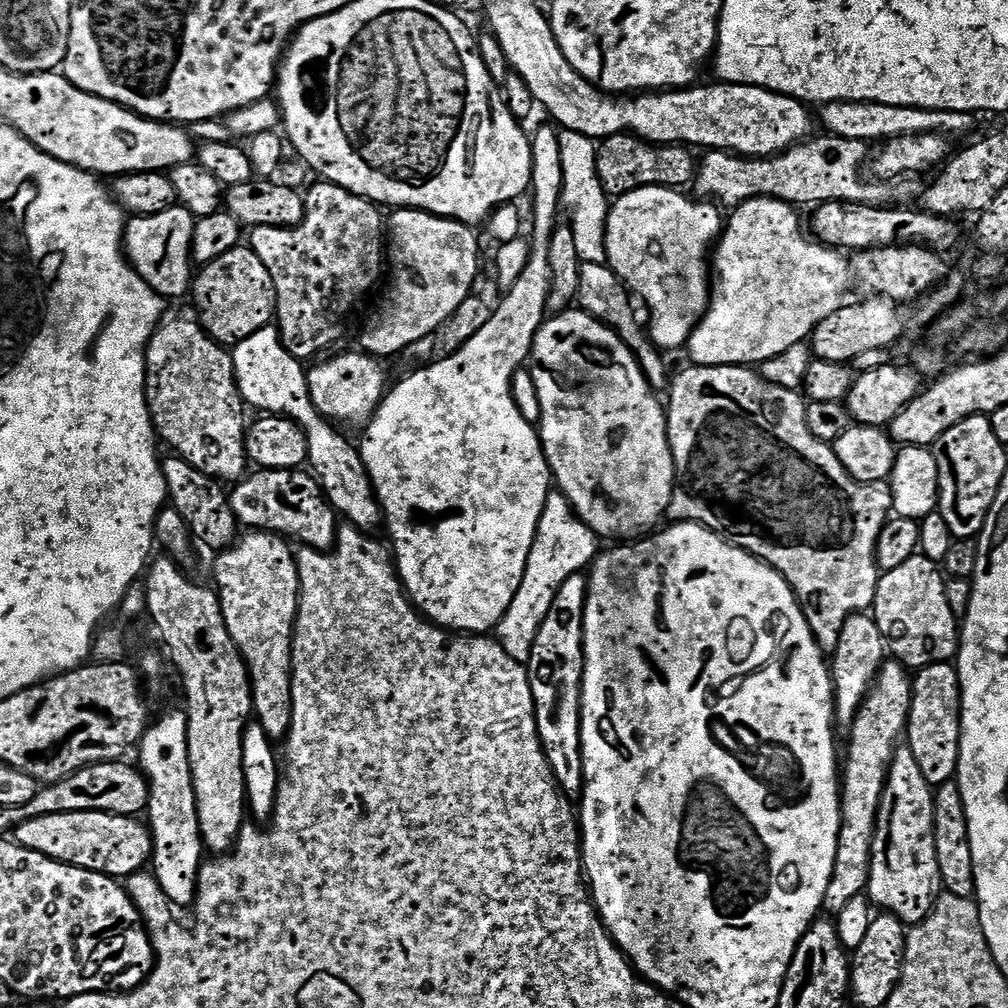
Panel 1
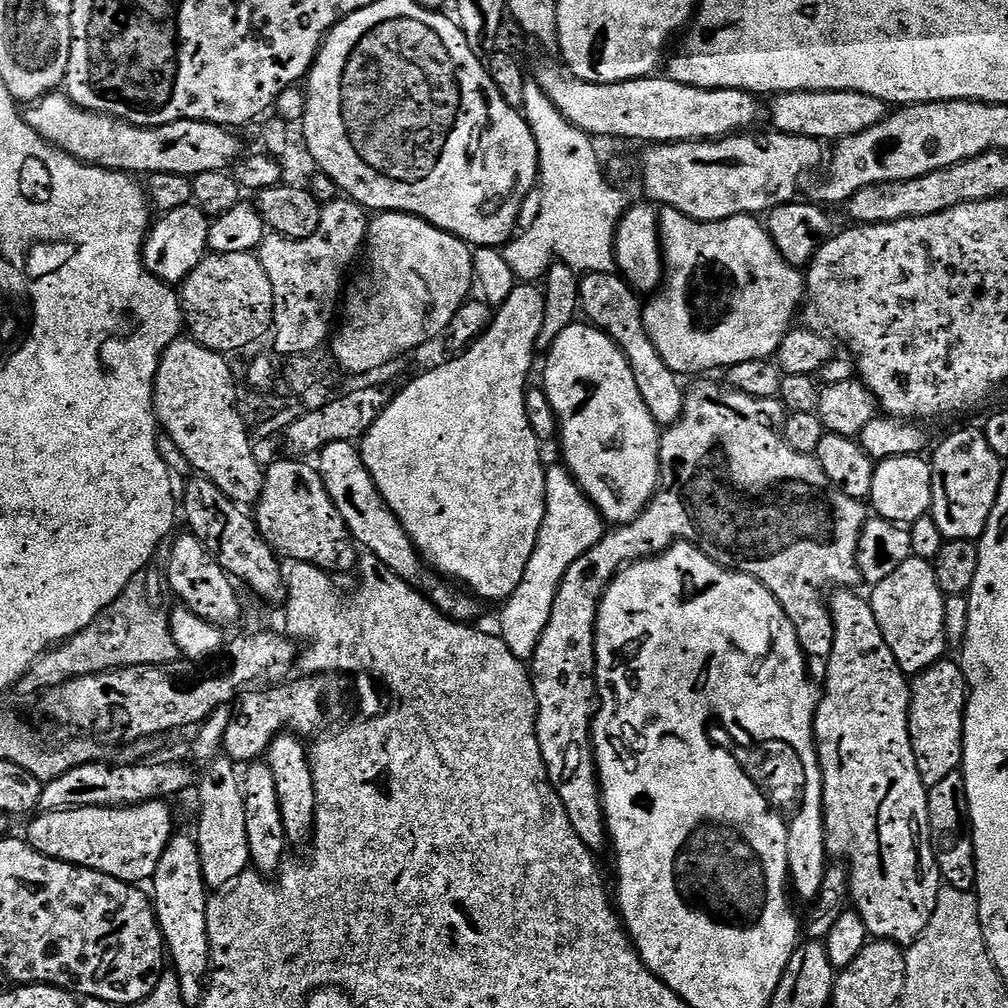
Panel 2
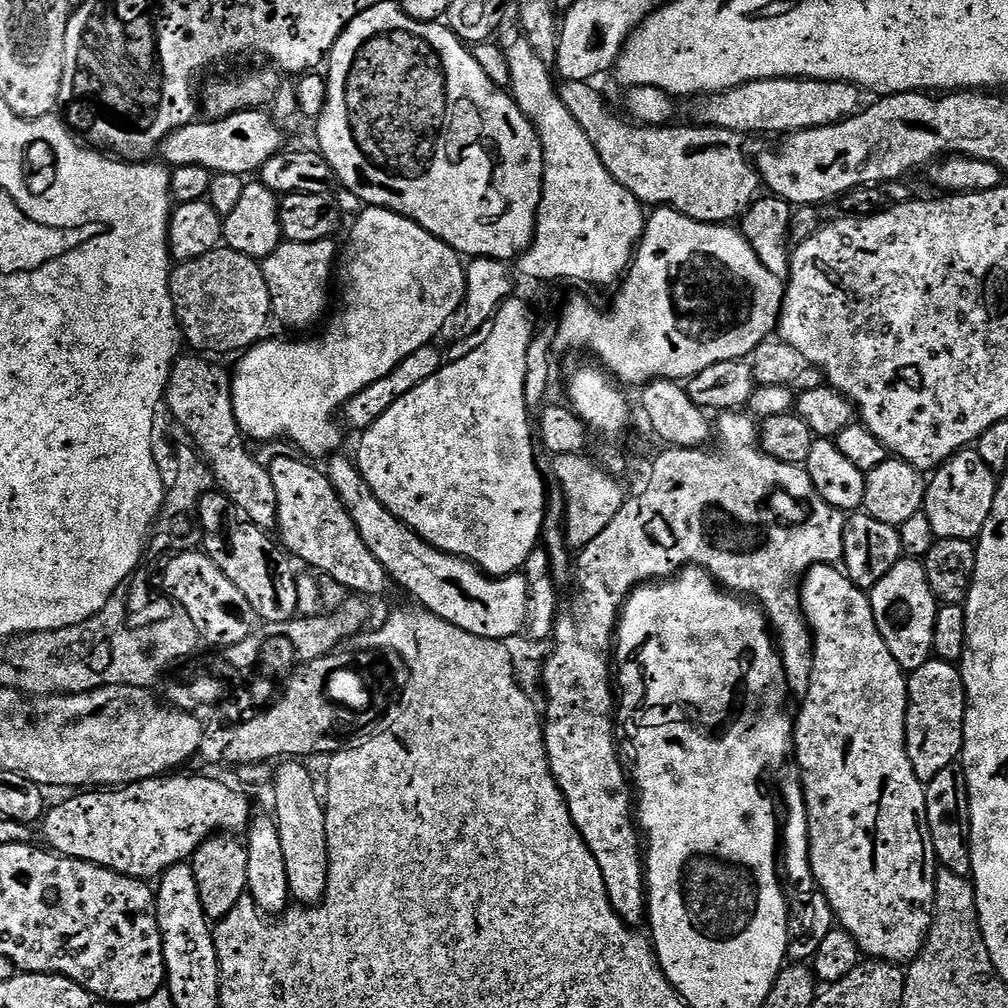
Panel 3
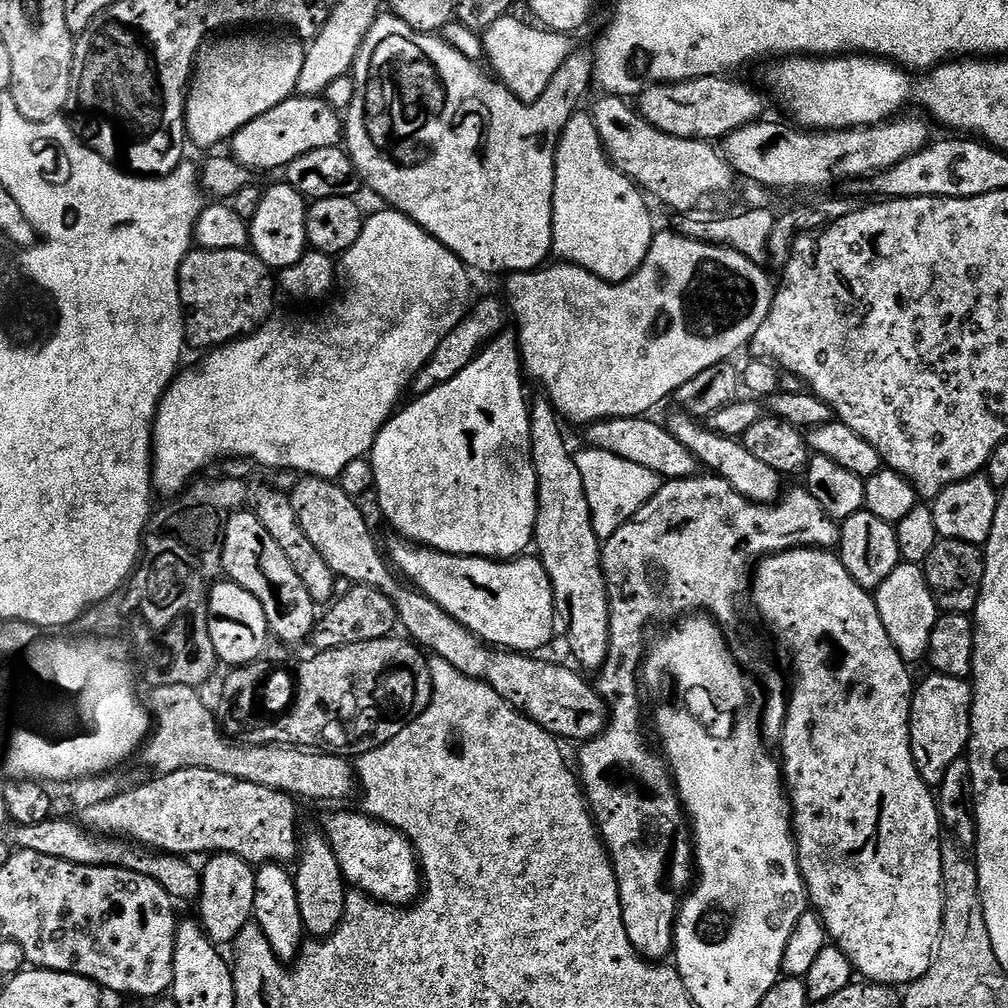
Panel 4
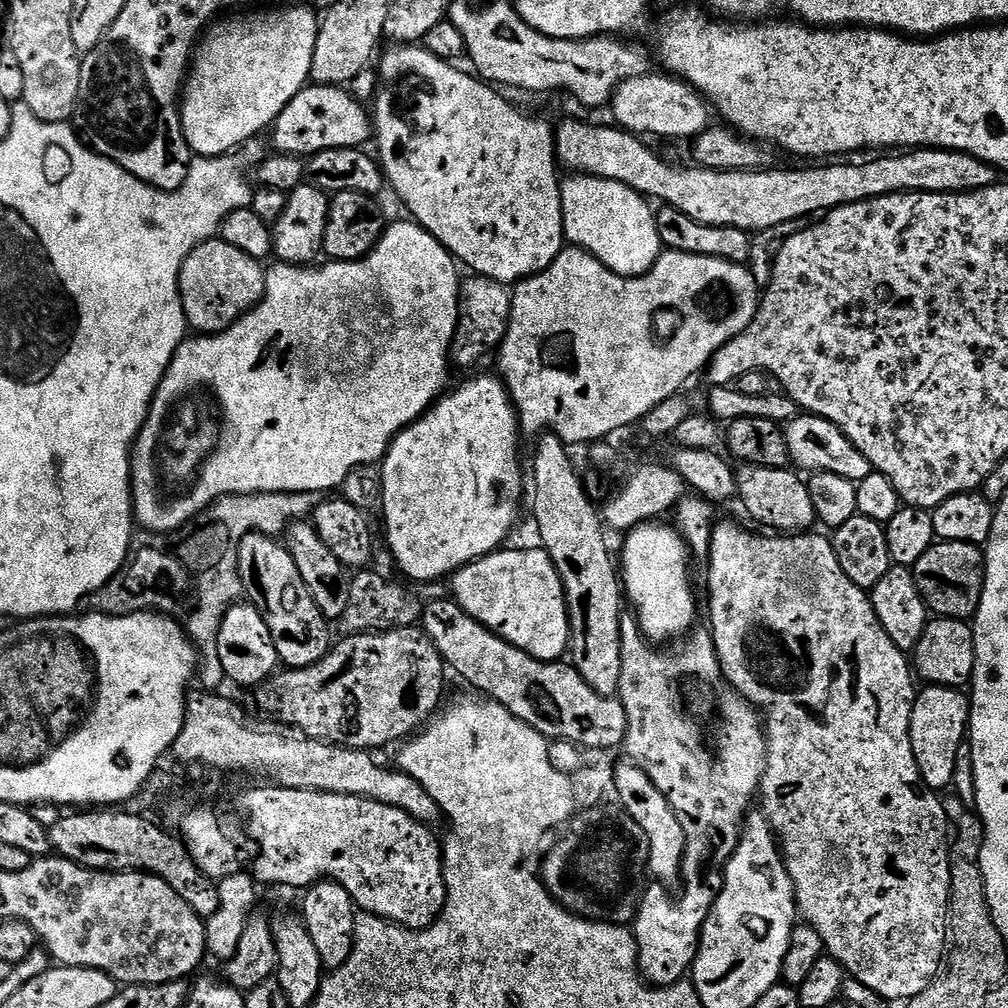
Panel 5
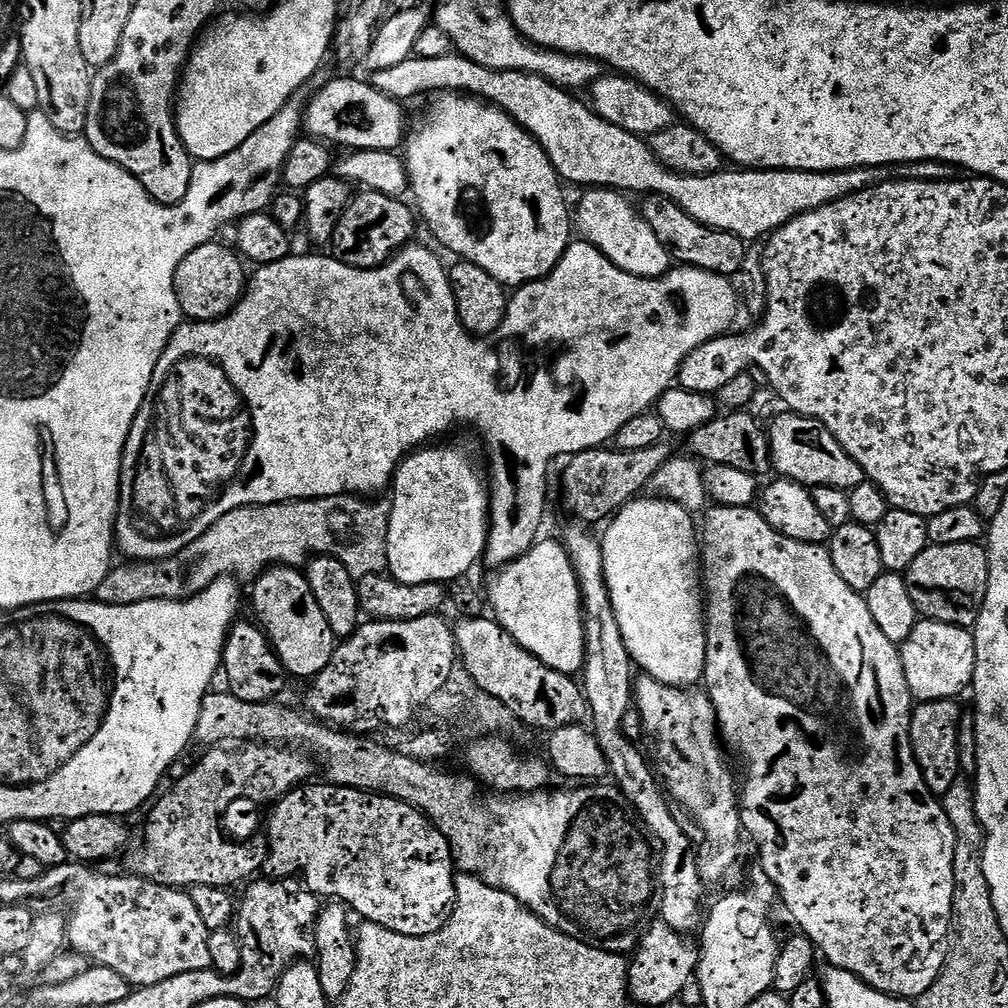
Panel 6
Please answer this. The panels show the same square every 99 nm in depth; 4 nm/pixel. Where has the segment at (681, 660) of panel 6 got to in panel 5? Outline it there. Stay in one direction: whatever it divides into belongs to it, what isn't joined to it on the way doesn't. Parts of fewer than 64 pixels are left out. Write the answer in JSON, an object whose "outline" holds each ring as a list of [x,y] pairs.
{"outline":[[[664,522],[636,525],[623,537],[624,553],[621,556],[619,553],[618,560],[622,565],[622,588],[626,593],[627,603],[629,600],[636,607],[634,615],[639,620],[644,635],[652,642],[669,642],[693,630],[697,623],[696,596],[692,593],[692,572],[688,569],[688,560],[690,561],[688,544],[671,523],[668,523],[669,525],[660,523]]]}

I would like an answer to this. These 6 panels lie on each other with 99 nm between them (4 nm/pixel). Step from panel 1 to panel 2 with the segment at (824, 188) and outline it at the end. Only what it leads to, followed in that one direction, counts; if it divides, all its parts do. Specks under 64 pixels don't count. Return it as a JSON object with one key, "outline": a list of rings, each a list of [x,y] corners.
{"outline":[[[767,130],[761,136],[748,136],[752,134],[733,134],[731,136],[721,136],[719,140],[685,140],[676,144],[653,145],[646,148],[646,152],[642,158],[642,182],[646,197],[651,203],[658,206],[678,209],[680,213],[686,214],[691,220],[725,220],[726,218],[734,218],[735,216],[756,216],[757,214],[767,214],[773,208],[782,206],[783,204],[791,204],[797,199],[800,183],[815,170],[816,167],[823,165],[826,160],[826,152],[823,152],[821,141],[814,138],[806,138],[805,136],[795,136],[794,134],[786,134],[785,132],[777,132],[775,130]]]}

